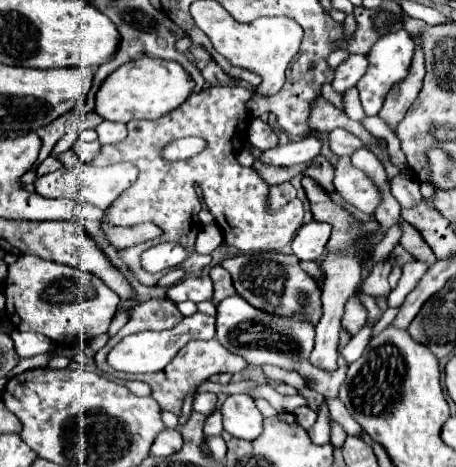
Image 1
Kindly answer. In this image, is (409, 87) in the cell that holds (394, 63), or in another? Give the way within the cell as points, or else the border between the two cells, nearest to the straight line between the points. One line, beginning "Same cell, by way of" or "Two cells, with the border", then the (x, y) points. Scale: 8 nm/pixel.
Two cells, with the border (385, 101), (388, 92), (398, 82), (402, 82), (404, 78), (408, 77), (409, 67), (412, 65), (413, 55), (415, 54), (415, 45)

